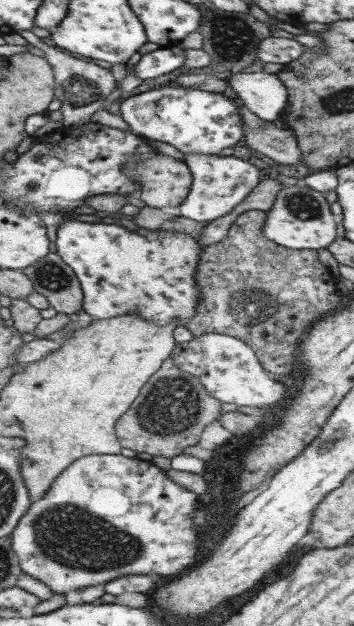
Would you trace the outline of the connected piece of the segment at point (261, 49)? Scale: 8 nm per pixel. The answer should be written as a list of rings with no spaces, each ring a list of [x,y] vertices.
[[[270,37],[260,41],[257,46],[259,60],[274,62],[274,64],[288,64],[304,54],[305,48],[293,39]]]

